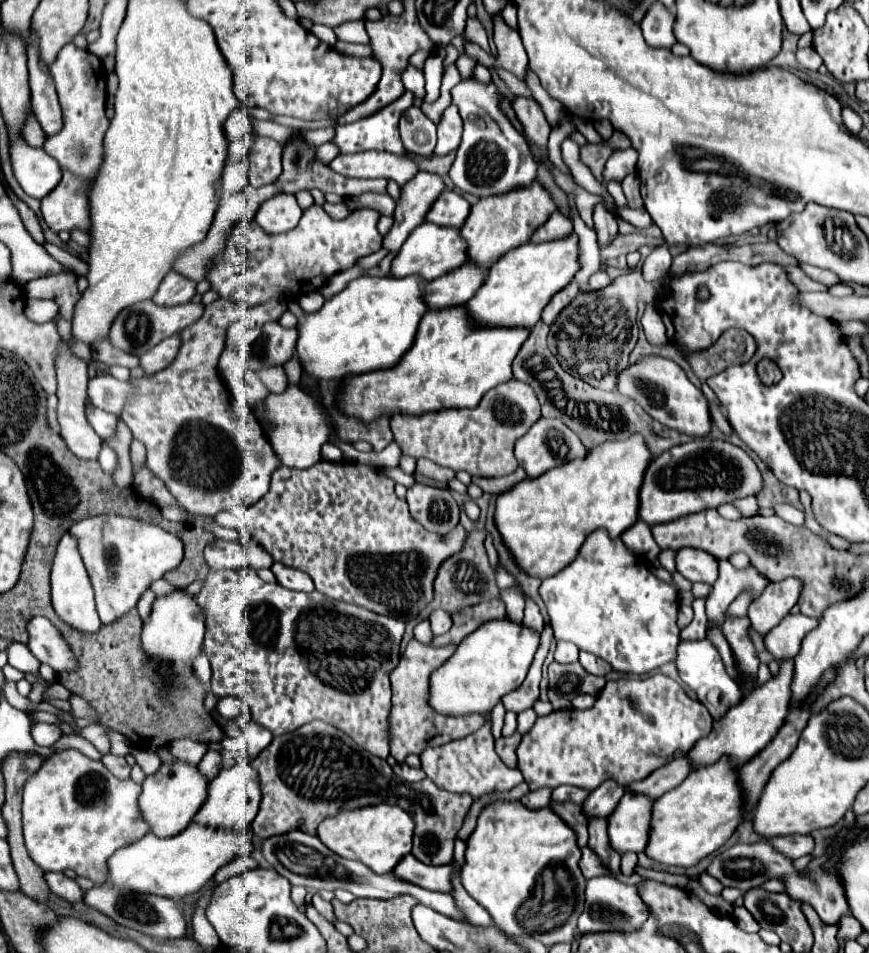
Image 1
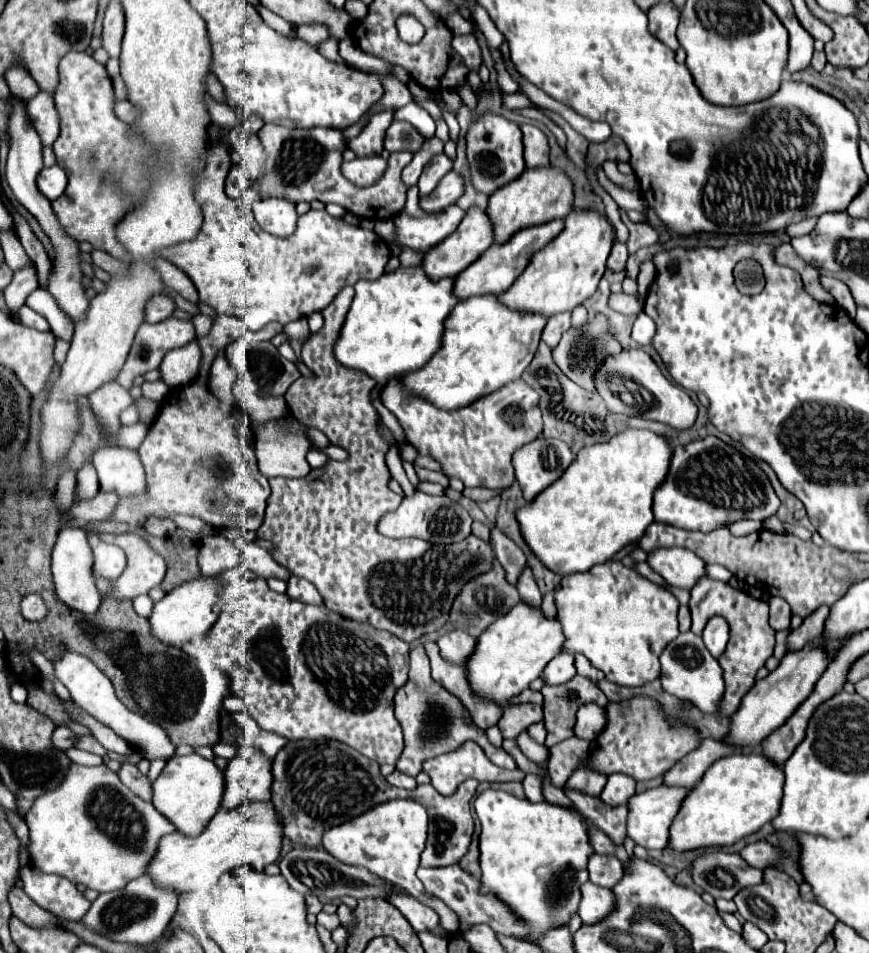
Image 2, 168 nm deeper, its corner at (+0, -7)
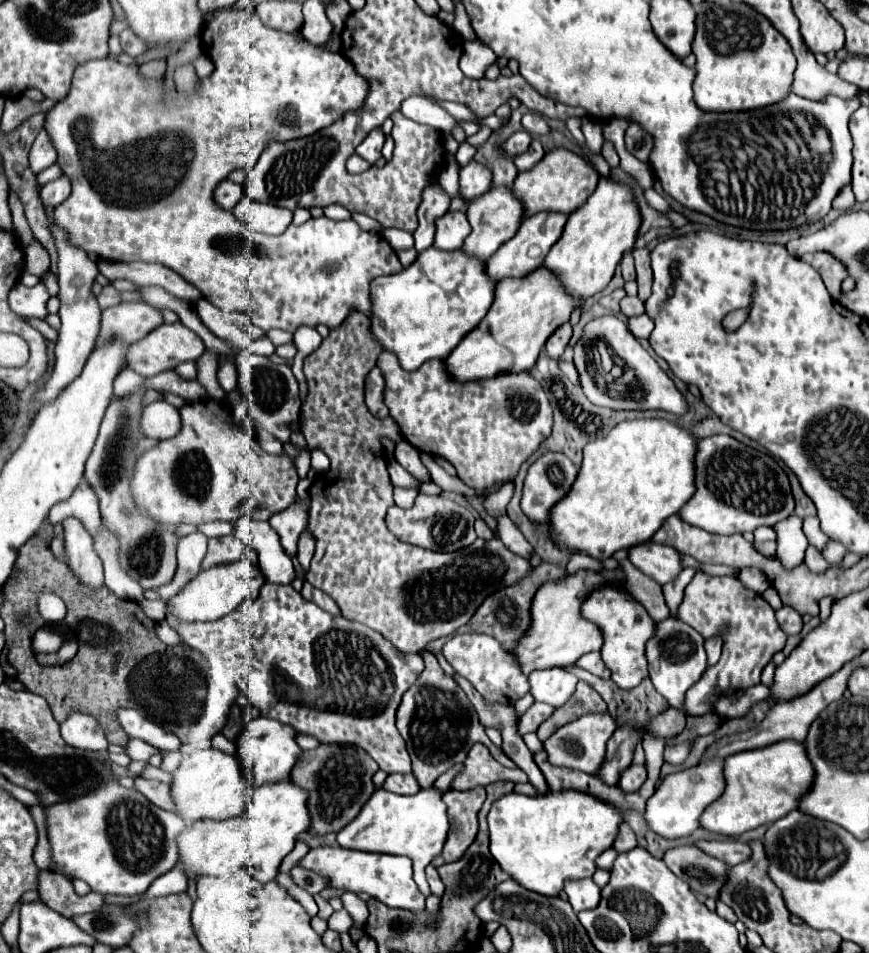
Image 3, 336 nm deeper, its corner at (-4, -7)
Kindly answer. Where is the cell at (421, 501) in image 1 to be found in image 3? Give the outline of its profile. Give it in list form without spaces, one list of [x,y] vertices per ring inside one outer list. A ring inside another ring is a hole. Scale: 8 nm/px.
[[[419,494],[413,508],[403,510],[399,506],[391,506],[387,510],[387,528],[391,530],[391,534],[395,534],[395,538],[441,552],[455,552],[473,544],[477,540],[473,524],[475,524],[475,516],[469,508],[463,508],[457,502],[445,500],[441,496]]]

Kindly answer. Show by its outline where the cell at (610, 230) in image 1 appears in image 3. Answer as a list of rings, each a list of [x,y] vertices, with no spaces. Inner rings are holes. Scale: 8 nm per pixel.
[[[627,252],[621,260],[621,272],[623,272],[623,278],[625,280],[635,280],[635,268],[633,268],[633,256],[631,252]]]

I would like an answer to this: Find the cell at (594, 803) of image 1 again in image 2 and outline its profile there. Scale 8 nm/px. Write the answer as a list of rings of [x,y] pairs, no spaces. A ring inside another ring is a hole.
[[[611,774],[607,780],[605,790],[601,792],[603,802],[607,802],[609,806],[617,806],[627,802],[633,794],[635,794],[635,786],[637,782],[631,776],[625,774]]]

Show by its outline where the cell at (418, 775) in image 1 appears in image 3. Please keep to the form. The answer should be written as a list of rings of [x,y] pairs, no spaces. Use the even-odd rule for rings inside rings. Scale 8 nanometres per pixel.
[[[389,774],[385,784],[385,790],[395,792],[395,794],[415,794],[419,792],[419,784],[413,774]]]

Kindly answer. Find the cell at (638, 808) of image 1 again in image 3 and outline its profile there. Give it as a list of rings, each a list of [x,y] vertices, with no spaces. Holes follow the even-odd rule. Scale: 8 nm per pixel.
[[[717,758],[665,776],[661,784],[655,788],[655,794],[647,800],[645,820],[649,830],[659,834],[661,838],[689,836],[699,828],[699,816],[703,814],[705,806],[717,800],[723,794],[723,788],[725,788],[723,760],[717,760]]]

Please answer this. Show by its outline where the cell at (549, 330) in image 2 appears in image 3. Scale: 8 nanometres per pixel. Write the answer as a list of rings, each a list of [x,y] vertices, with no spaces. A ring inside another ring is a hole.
[[[565,322],[563,326],[559,326],[559,328],[551,334],[551,338],[549,338],[547,344],[545,344],[545,352],[547,352],[551,358],[557,360],[557,358],[563,354],[565,346],[569,344],[571,334],[573,334],[573,328],[571,328],[569,322]]]

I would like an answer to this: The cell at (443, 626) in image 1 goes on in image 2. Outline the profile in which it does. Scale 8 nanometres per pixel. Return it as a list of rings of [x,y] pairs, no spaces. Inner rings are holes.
[[[459,630],[447,632],[439,638],[439,650],[441,650],[441,658],[453,666],[463,666],[467,668],[467,660],[473,654],[475,646],[477,646],[477,638],[463,634]]]

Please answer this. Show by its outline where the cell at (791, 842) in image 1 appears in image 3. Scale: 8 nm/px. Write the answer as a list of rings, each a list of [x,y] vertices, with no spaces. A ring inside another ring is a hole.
[[[701,840],[701,842],[697,842],[697,846],[703,852],[707,852],[719,860],[725,860],[731,866],[747,862],[751,856],[749,844],[743,844],[739,840],[727,840],[727,842],[705,842],[705,840]]]

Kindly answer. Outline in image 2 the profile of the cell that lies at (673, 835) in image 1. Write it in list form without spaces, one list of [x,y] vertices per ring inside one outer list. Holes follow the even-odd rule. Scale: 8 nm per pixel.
[[[761,752],[731,754],[717,760],[685,798],[671,826],[671,848],[691,850],[701,846],[731,846],[771,822],[781,808],[783,766],[771,762]]]

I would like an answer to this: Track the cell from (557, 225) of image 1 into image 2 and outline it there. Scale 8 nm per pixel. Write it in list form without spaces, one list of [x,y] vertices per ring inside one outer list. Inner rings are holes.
[[[551,220],[551,222],[539,224],[539,226],[521,228],[505,244],[493,244],[491,248],[487,248],[483,252],[481,258],[477,258],[469,268],[465,268],[457,276],[457,280],[455,280],[455,294],[457,294],[457,298],[463,300],[463,298],[471,298],[471,296],[479,296],[479,294],[491,294],[491,292],[493,294],[503,294],[505,290],[511,288],[511,284],[525,270],[525,266],[531,260],[531,256],[537,250],[541,250],[545,244],[549,244],[561,230],[563,230],[563,220]]]

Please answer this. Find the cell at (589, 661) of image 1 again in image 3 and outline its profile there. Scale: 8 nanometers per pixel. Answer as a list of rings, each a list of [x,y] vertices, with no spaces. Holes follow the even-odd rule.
[[[589,652],[589,654],[583,654],[583,658],[579,658],[579,668],[599,676],[599,678],[609,678],[609,670],[605,668],[603,660],[601,660],[601,654],[599,652]]]

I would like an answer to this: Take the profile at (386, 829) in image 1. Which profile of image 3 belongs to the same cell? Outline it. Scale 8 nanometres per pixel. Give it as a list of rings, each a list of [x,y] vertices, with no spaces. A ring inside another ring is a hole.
[[[381,788],[363,806],[359,816],[351,824],[347,824],[341,832],[337,832],[337,844],[351,850],[399,854],[411,858],[413,880],[419,892],[423,892],[423,896],[429,898],[431,890],[425,880],[425,866],[441,852],[447,840],[447,830],[449,830],[447,806],[441,800],[439,790],[427,788],[427,790],[419,790],[413,796],[399,796]]]

